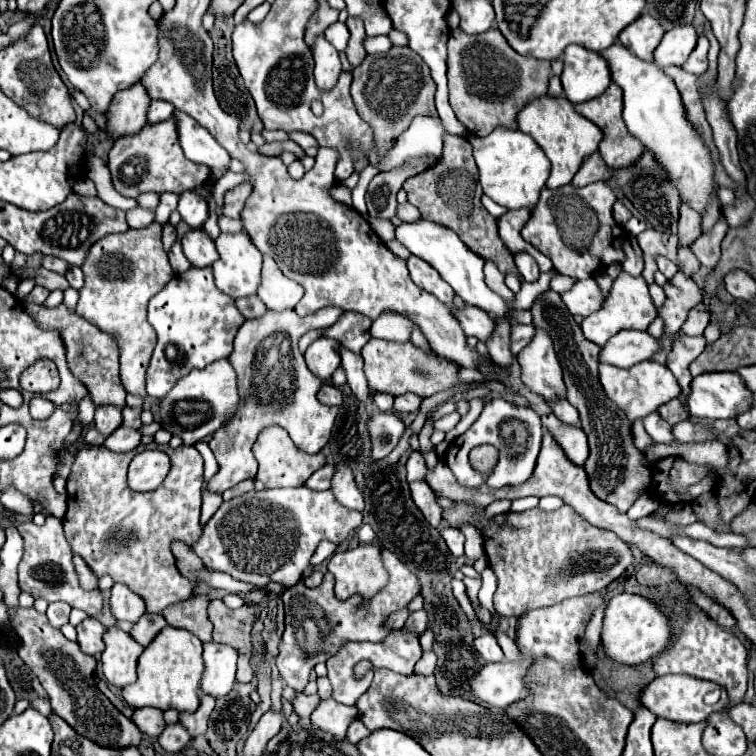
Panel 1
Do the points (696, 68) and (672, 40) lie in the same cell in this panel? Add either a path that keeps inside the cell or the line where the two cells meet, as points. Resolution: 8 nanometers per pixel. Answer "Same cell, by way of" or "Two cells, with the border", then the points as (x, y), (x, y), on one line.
Two cells, with the border (682, 66), (685, 64), (685, 61), (687, 61), (687, 59), (689, 58), (689, 55), (691, 55), (691, 53), (695, 50), (698, 34)

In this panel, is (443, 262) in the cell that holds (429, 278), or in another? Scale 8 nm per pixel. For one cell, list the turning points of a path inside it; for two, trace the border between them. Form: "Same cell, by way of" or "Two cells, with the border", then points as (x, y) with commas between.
Two cells, with the border (412, 254), (432, 265), (439, 272), (443, 281), (446, 281), (455, 290), (457, 299)

